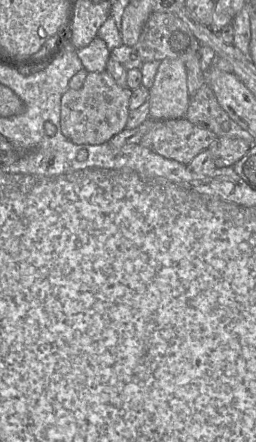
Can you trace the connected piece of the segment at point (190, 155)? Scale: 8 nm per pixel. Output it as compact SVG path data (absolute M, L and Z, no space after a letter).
M186 118L163 119L154 121L139 143L163 157L187 165L196 155L208 149L217 138L212 131L194 125Z

